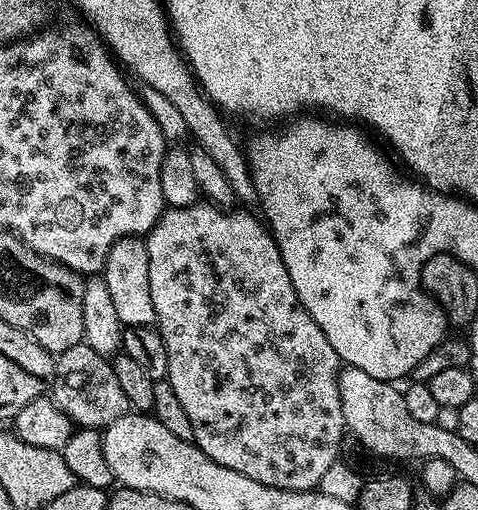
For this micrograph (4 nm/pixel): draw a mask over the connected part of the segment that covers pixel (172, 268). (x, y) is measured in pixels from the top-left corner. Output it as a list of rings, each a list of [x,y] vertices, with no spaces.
[[[196,201],[188,207],[168,206],[155,222],[155,228],[145,236],[149,253],[149,294],[153,297],[155,323],[159,335],[165,341],[167,354],[165,382],[173,385],[173,393],[177,393],[177,401],[181,401],[181,406],[185,408],[185,414],[193,425],[195,446],[200,447],[210,459],[217,461],[217,465],[225,465],[225,469],[237,469],[237,473],[245,473],[245,477],[253,477],[253,481],[261,481],[261,485],[286,491],[309,491],[318,488],[329,465],[333,465],[341,455],[339,446],[343,443],[343,435],[345,436],[339,392],[341,360],[333,345],[329,345],[329,337],[321,333],[321,325],[317,325],[317,321],[309,317],[305,305],[301,305],[293,289],[293,281],[289,281],[285,261],[281,261],[275,236],[264,220],[258,214],[250,215],[247,212],[250,210],[235,210],[224,209],[210,201]]]

